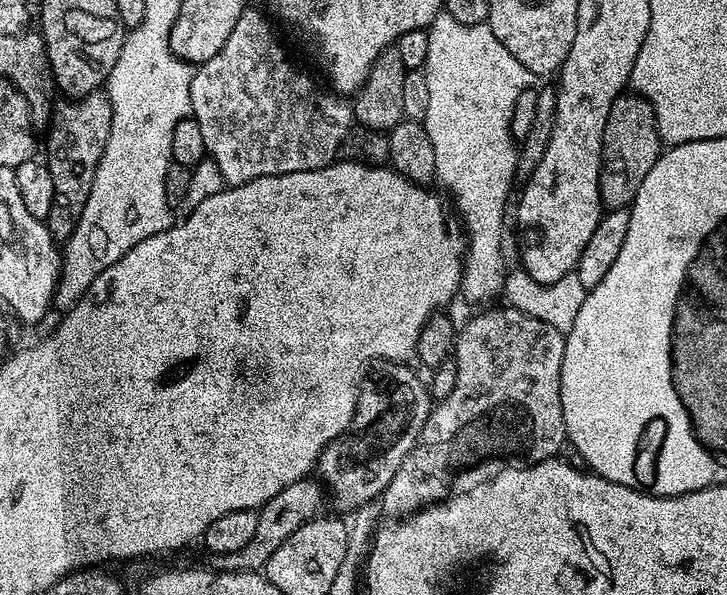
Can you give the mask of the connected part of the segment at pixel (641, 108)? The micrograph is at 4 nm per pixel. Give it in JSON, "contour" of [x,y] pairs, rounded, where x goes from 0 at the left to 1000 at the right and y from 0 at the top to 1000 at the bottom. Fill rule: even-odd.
{"contour":[[[856,158],[839,178],[839,198],[834,198],[834,218],[831,220],[831,244],[828,245],[828,266],[825,267],[825,341],[832,351],[864,350],[869,336],[878,326],[878,313],[889,301],[889,292],[905,272],[911,254],[908,220],[902,210],[902,187],[893,168],[879,158]]]}

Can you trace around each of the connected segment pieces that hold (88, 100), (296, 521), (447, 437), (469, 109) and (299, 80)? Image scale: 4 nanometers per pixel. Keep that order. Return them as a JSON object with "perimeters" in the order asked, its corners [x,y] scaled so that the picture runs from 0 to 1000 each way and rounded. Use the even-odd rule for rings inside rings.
{"perimeters":[[[[142,153],[125,155],[109,165],[88,165],[73,180],[72,207],[63,217],[66,264],[63,274],[69,299],[74,299],[74,346],[69,346],[65,366],[66,390],[78,407],[91,407],[102,393],[110,371],[118,333],[129,313],[129,292],[135,272],[146,252],[146,232],[151,232],[154,180]]],[[[420,803],[393,817],[352,861],[355,886],[349,891],[349,904],[344,904],[333,924],[322,924],[322,931],[293,933],[290,953],[298,961],[358,961],[366,945],[371,945],[371,931],[377,931],[377,924],[382,924],[382,918],[388,918],[388,911],[393,911],[393,904],[399,904],[410,884],[442,866],[444,854],[440,852],[446,840],[448,847],[448,827],[439,805]]],[[[688,514],[662,523],[666,524],[662,531],[631,553],[624,593],[627,640],[616,667],[596,684],[572,748],[558,763],[553,783],[547,783],[547,797],[536,803],[536,817],[528,825],[525,845],[531,859],[541,861],[541,869],[556,871],[618,839],[620,820],[637,807],[644,817],[664,813],[680,793],[680,787],[666,780],[670,773],[688,773],[697,760],[732,760],[730,778],[744,780],[747,773],[761,771],[781,739],[770,661],[777,560],[715,519],[682,516]]],[[[607,24],[594,35],[587,49],[587,57],[591,71],[591,91],[586,91],[586,104],[580,119],[590,143],[591,166],[590,183],[580,207],[591,230],[591,239],[597,244],[601,304],[604,308],[608,306],[609,313],[623,328],[623,336],[633,348],[634,366],[644,375],[644,390],[641,383],[641,449],[638,466],[633,471],[631,496],[635,499],[635,504],[638,497],[638,504],[644,511],[666,511],[660,514],[671,514],[678,508],[686,506],[693,497],[693,474],[700,459],[700,452],[697,449],[693,450],[693,355],[699,350],[699,333],[704,319],[704,309],[713,292],[710,287],[710,264],[713,259],[704,225],[707,176],[713,171],[714,158],[722,155],[733,139],[735,129],[730,121],[724,118],[724,111],[718,111],[718,104],[713,104],[713,97],[707,97],[707,91],[702,91],[702,84],[696,84],[696,77],[691,71],[685,71],[685,64],[680,64],[680,57],[673,50],[670,39],[637,40],[619,25]]],[[[351,10],[336,15],[333,30],[322,37],[311,77],[294,97],[265,119],[270,148],[261,145],[263,193],[278,212],[285,267],[293,269],[308,294],[309,311],[349,306],[362,296],[387,296],[446,282],[468,262],[476,225],[487,212],[487,182],[477,166],[444,155],[418,121],[396,103],[374,40]]]]}

